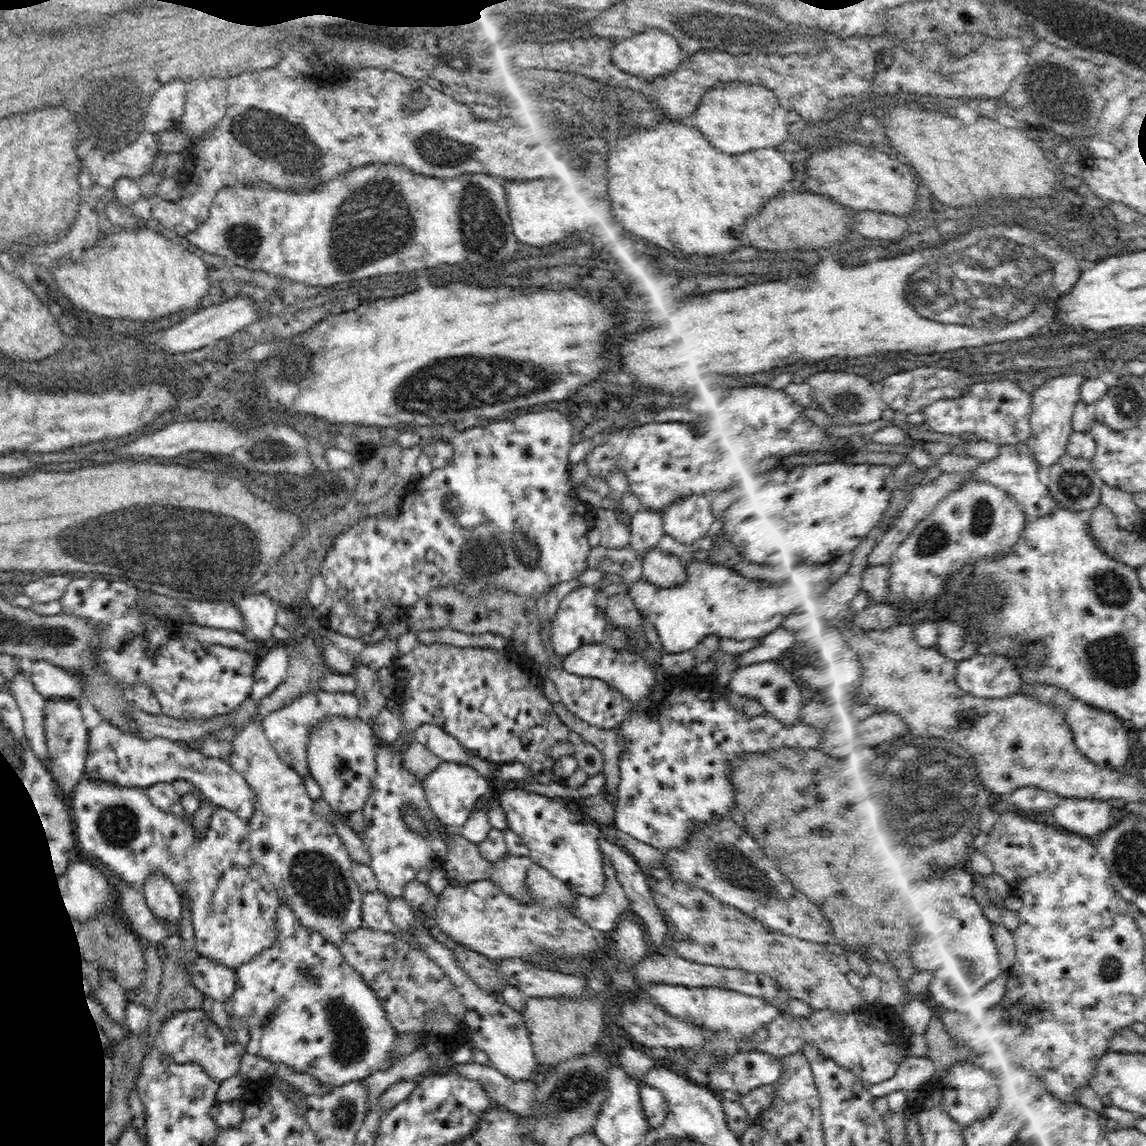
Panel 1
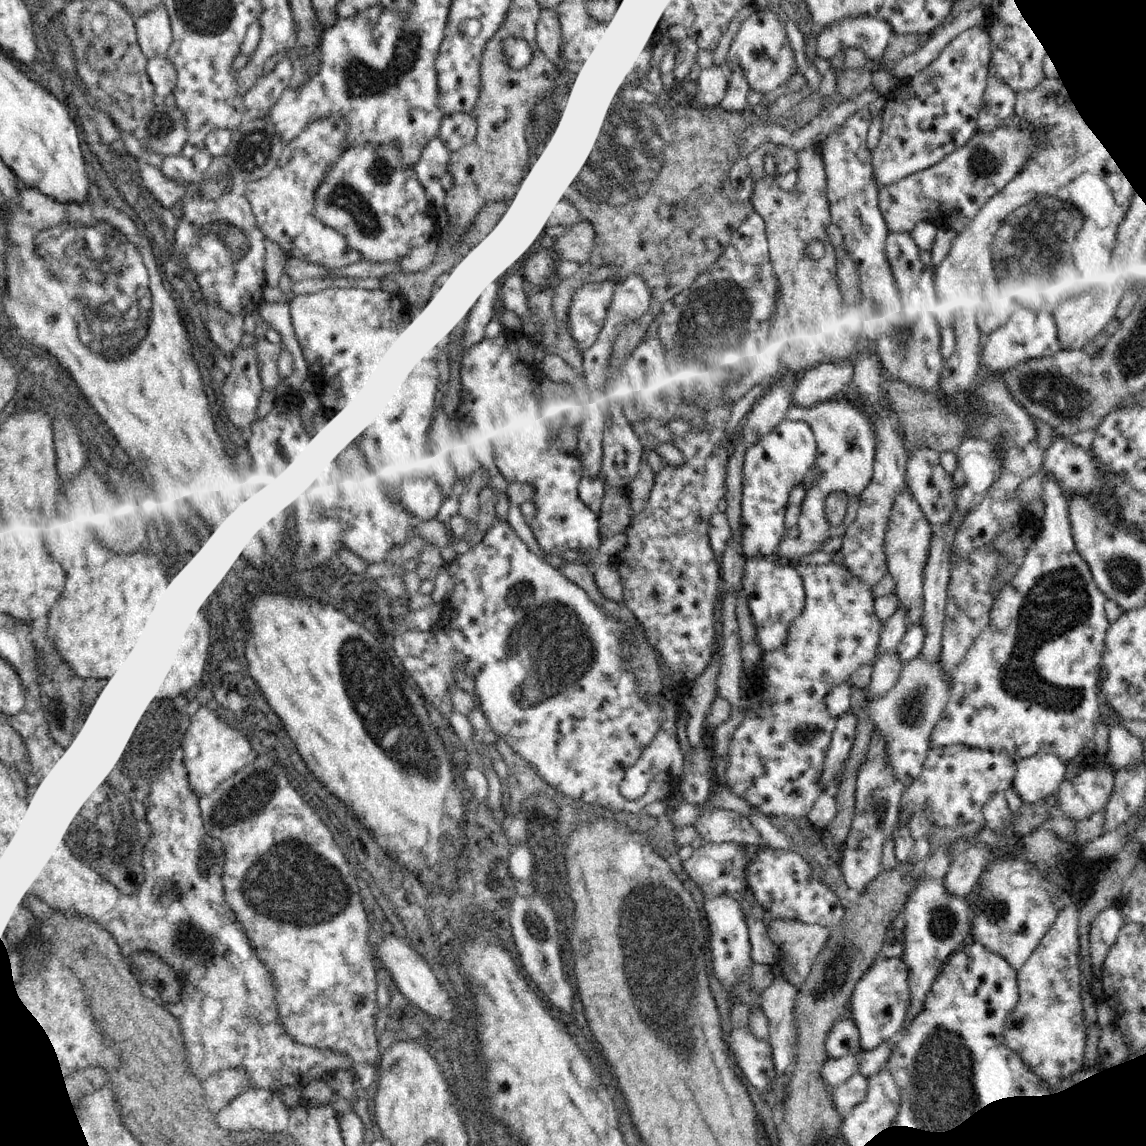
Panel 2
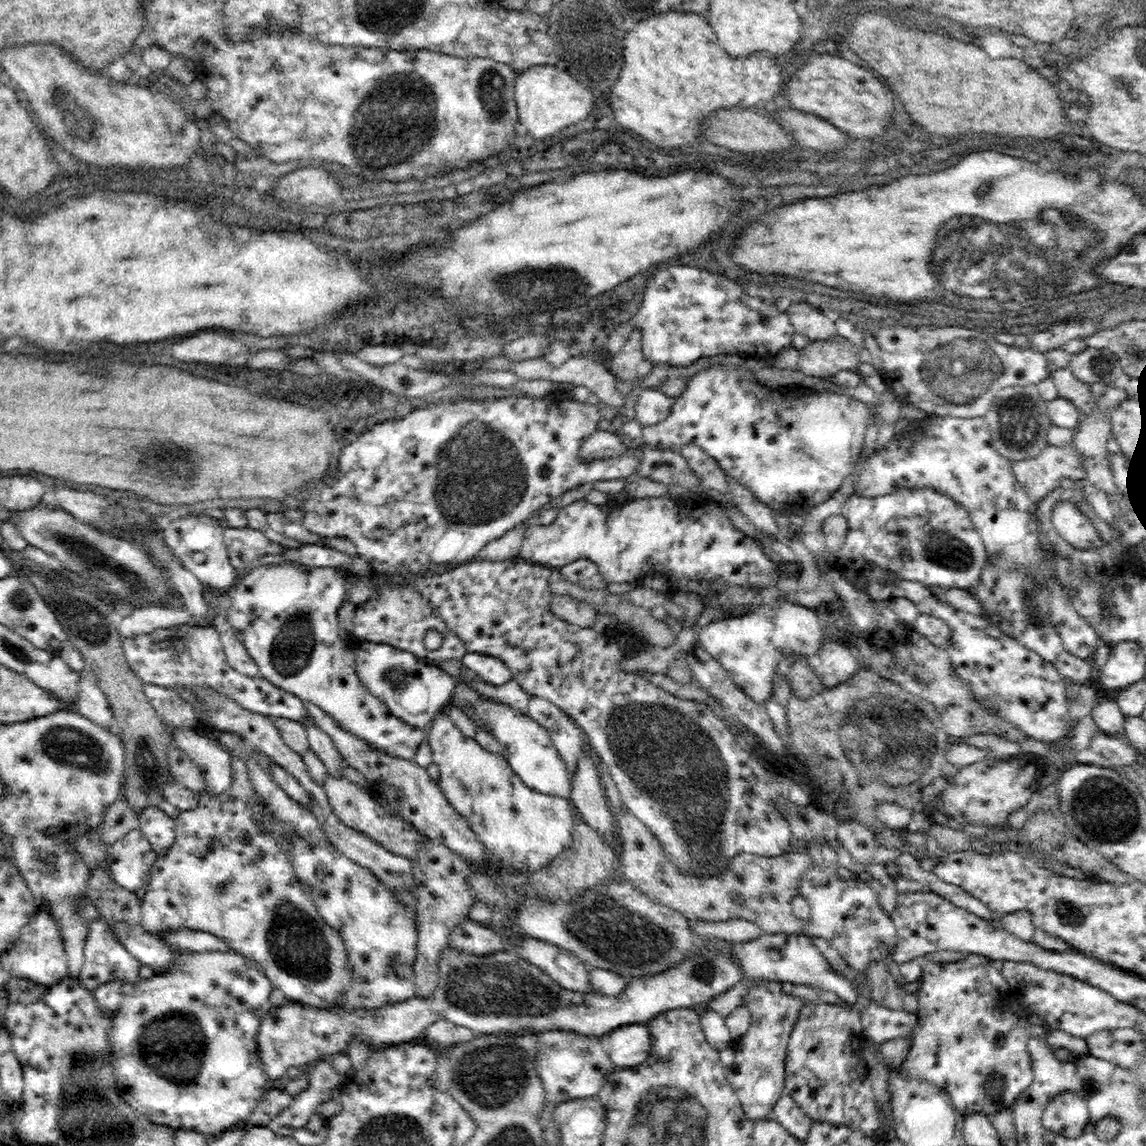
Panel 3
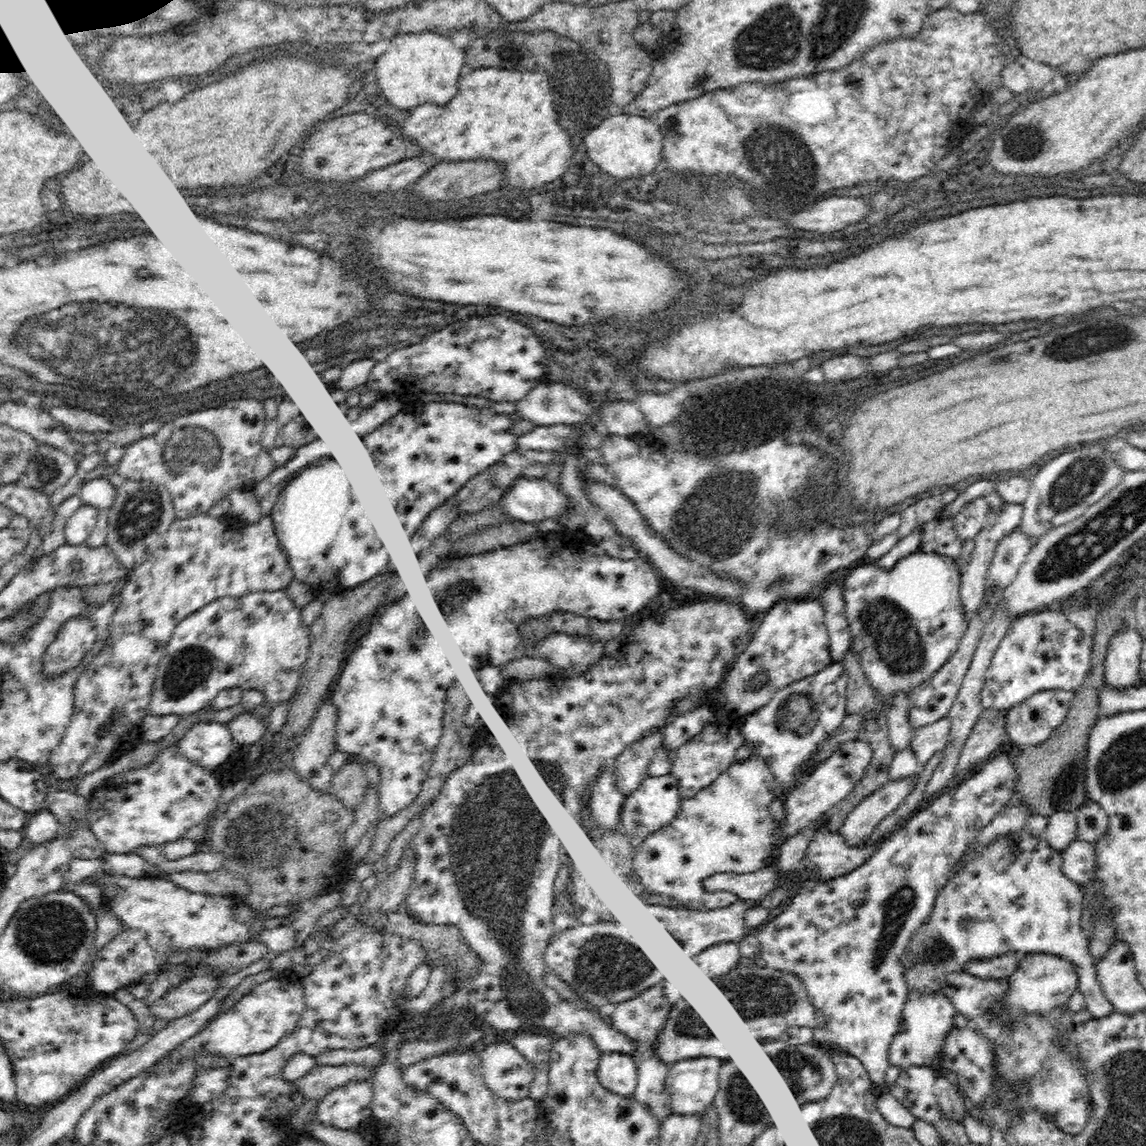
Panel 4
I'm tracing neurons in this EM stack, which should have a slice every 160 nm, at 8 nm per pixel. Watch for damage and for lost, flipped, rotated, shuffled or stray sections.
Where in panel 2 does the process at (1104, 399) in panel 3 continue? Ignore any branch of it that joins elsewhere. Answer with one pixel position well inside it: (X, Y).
(279, 31)

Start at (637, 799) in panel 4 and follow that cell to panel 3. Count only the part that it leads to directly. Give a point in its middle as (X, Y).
(528, 748)

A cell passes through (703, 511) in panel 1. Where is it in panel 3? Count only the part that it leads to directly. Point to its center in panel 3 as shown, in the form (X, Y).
(653, 407)

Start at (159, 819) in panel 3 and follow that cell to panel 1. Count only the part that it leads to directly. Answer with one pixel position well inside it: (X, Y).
(212, 980)

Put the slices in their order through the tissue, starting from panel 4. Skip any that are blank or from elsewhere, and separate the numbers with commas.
4, 3, 2, 1

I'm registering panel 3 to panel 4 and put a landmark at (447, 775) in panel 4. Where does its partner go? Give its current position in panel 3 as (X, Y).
(707, 698)

